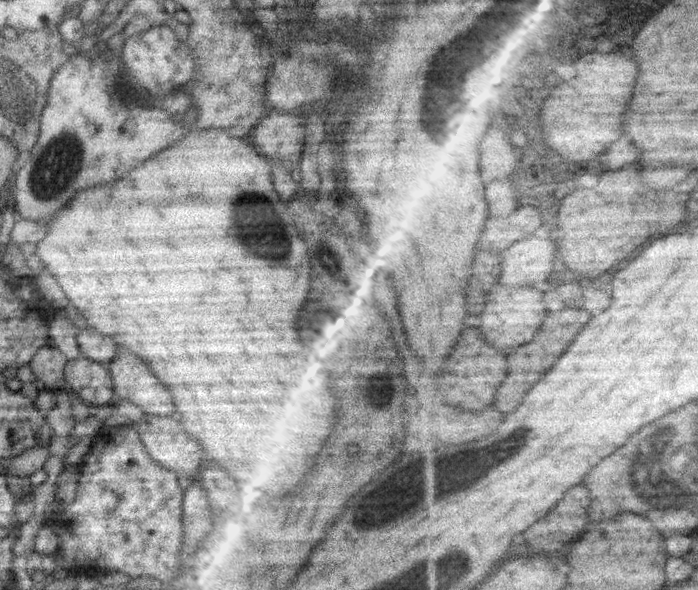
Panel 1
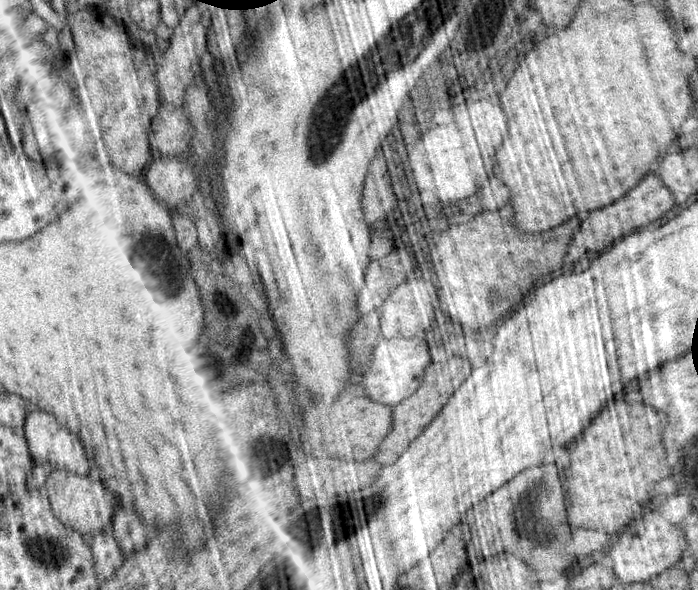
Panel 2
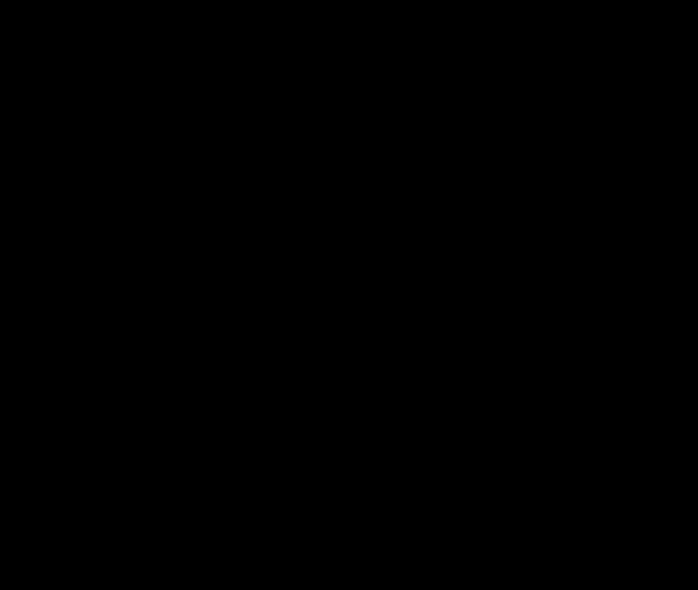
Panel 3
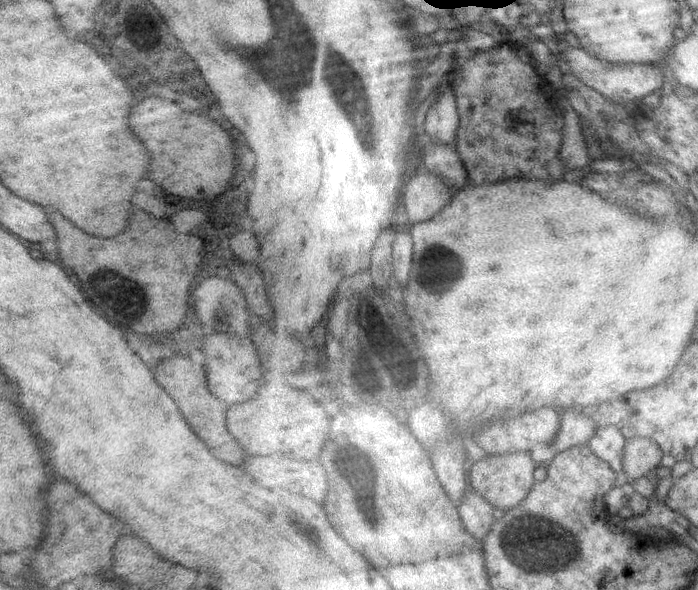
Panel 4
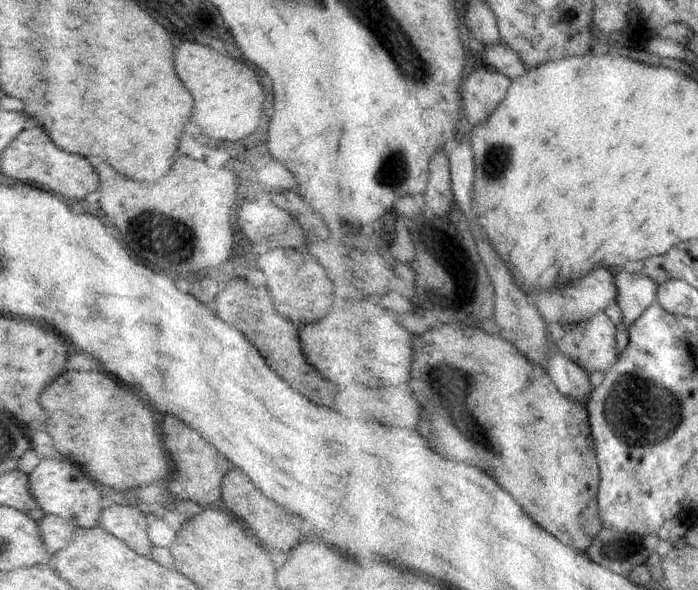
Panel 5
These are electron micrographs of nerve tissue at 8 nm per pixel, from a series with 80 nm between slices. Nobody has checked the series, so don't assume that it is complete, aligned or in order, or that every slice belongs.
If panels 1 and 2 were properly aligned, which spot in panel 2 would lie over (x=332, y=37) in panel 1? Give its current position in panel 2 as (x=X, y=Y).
(x=218, y=79)

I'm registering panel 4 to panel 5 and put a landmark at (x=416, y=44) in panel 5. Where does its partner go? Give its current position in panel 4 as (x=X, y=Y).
(x=381, y=140)

